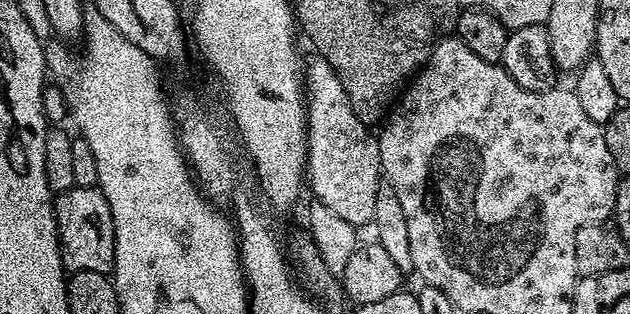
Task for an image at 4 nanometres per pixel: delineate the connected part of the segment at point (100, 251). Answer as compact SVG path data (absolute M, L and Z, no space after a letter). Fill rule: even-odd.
M92 186L75 187L57 194L53 202L63 269L67 274L80 271L109 274L114 268L114 224L112 207L108 207L102 190Z

